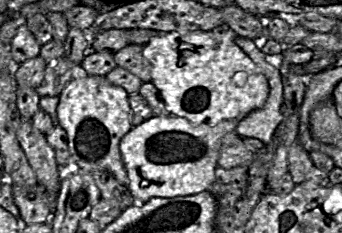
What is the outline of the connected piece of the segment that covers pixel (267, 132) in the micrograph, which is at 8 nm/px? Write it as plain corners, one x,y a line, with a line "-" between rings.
237,36
235,43
260,68
269,84
269,95
264,106
250,112
241,119
235,132
241,137
260,139
267,145
283,119
281,114
283,103
281,75
272,57
264,54
255,41

